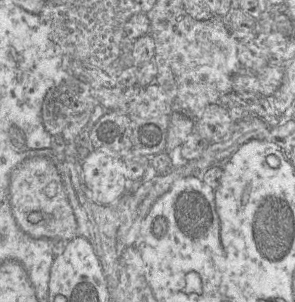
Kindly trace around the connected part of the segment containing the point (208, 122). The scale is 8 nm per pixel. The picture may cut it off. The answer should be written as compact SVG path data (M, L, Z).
M219 103L211 104L195 118L195 131L211 143L222 139L234 123L225 107Z

